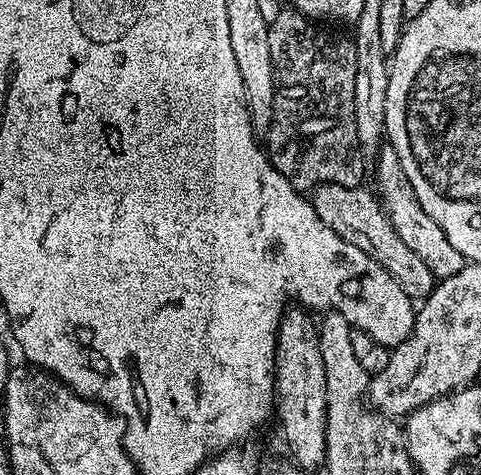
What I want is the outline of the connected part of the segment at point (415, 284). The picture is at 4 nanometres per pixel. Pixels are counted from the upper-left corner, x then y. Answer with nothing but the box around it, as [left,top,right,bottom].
[311,183,435,301]

